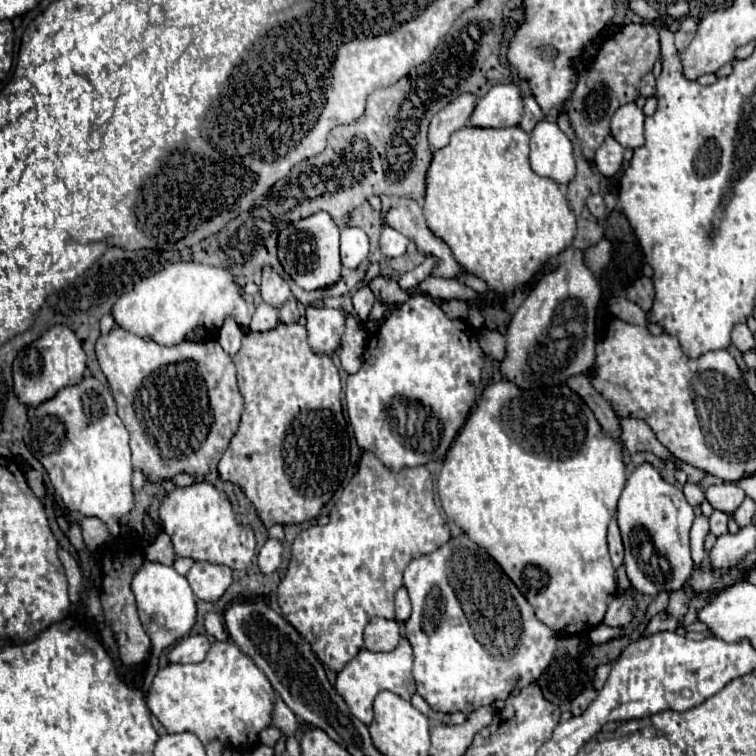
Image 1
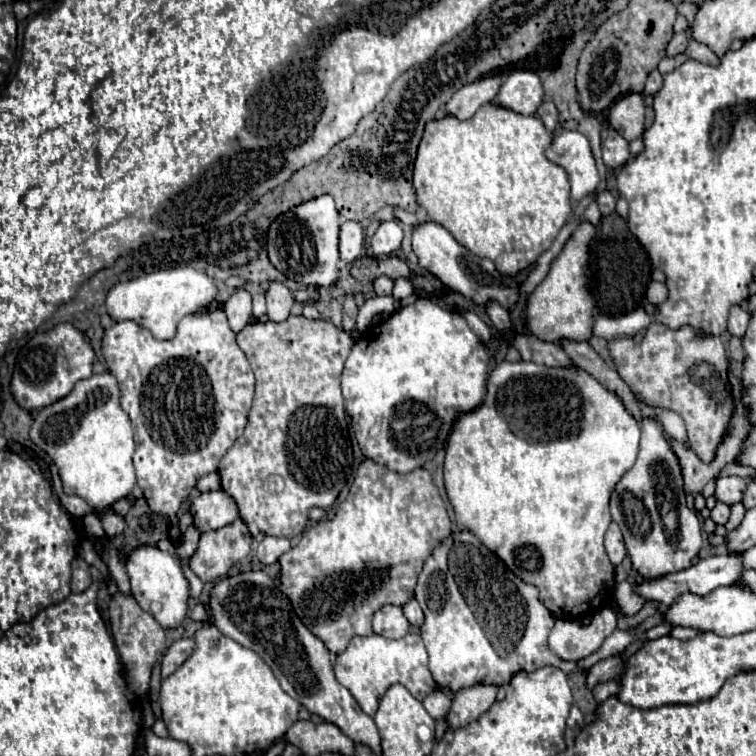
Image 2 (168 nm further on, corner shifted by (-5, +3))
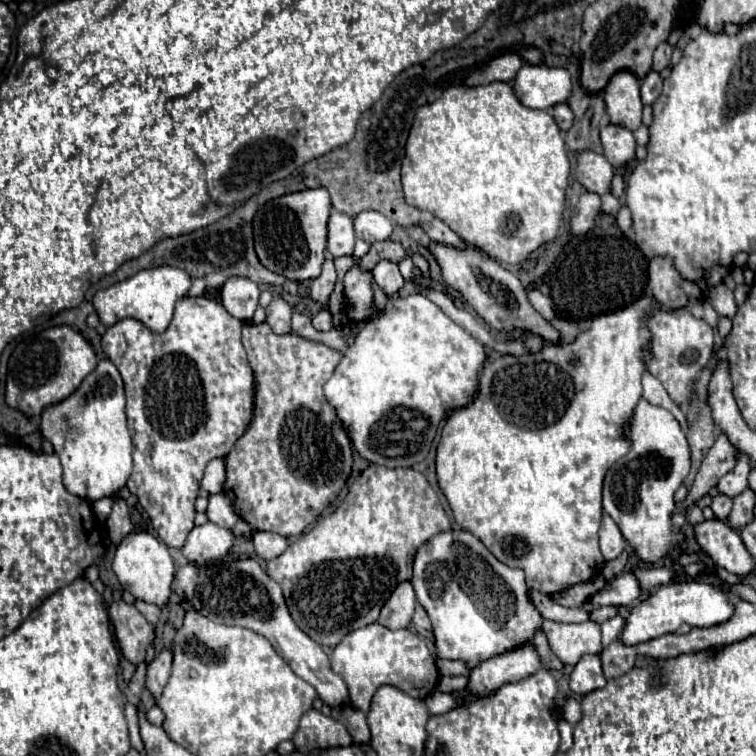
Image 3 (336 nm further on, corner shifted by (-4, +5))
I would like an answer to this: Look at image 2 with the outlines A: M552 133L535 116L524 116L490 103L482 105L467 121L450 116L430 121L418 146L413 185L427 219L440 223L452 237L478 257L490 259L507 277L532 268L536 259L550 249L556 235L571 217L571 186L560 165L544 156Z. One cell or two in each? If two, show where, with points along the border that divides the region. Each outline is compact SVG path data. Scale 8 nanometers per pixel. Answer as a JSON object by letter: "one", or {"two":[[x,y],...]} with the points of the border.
{"A":"one"}

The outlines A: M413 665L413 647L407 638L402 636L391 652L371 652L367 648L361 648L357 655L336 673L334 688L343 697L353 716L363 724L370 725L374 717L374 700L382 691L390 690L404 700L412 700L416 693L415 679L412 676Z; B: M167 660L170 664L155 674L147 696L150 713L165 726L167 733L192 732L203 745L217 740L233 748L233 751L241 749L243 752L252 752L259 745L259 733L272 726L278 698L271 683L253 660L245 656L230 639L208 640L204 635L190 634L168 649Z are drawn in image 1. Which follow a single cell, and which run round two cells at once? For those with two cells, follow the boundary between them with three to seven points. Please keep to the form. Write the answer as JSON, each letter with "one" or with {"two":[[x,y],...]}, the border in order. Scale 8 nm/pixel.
{"A":"one","B":{"two":[[211,640],[208,650],[201,661],[170,664]]}}

